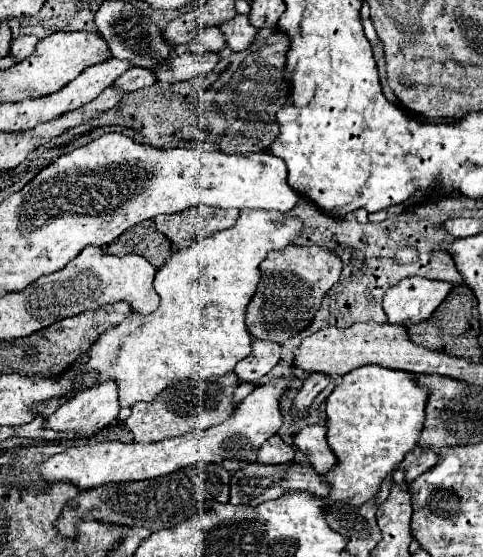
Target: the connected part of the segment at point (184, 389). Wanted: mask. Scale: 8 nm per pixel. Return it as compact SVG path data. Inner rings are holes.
M229 373L215 381L189 381L189 379L177 381L175 385L167 387L155 401L133 405L125 425L133 433L135 443L157 443L183 433L205 431L213 425L223 423L233 413L231 397L235 387L237 387L235 373Z

